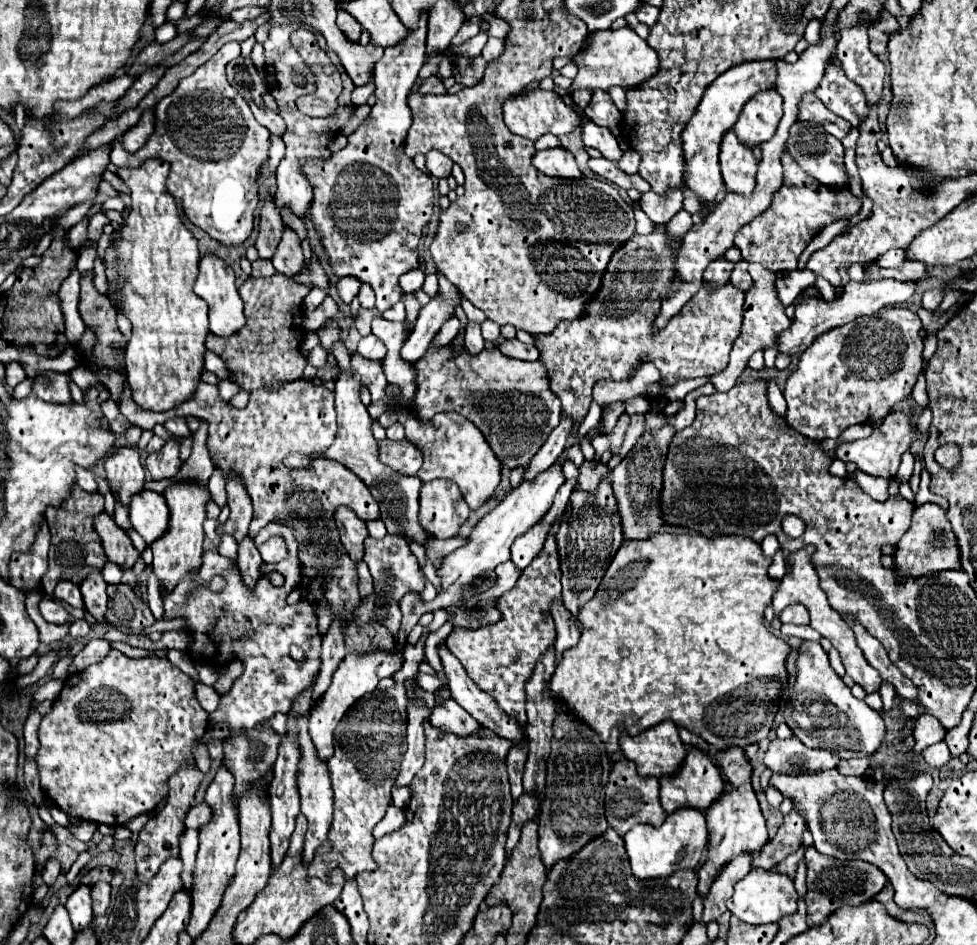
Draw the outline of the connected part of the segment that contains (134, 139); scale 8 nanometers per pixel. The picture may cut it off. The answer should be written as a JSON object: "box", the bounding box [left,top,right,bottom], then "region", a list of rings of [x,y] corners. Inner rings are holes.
{"box":[124,110,154,152],"region":[[[146,110],[140,118],[140,122],[130,128],[124,134],[124,146],[128,152],[136,152],[138,148],[142,148],[142,144],[146,142],[146,138],[154,132],[154,110]]]}

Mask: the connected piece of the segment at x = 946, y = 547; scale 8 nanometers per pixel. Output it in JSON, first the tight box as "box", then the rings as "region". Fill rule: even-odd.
{"box":[894,504,960,576],"region":[[[922,504],[916,506],[912,524],[908,532],[902,536],[898,542],[898,548],[894,552],[894,566],[900,570],[902,576],[924,576],[936,570],[952,570],[960,568],[960,554],[958,554],[958,544],[956,536],[950,528],[950,522],[946,520],[942,508],[938,504]]]}

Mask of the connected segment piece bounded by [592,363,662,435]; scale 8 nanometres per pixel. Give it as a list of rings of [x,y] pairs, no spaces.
[[[652,363],[640,365],[634,378],[624,382],[598,380],[594,384],[592,398],[602,407],[600,435],[611,432],[621,414],[625,412],[624,404],[627,400],[643,395],[645,386],[660,380],[662,380],[661,374],[658,374]]]

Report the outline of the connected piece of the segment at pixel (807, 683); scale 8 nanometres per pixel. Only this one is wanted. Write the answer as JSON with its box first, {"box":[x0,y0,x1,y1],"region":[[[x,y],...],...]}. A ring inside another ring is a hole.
{"box":[786,642,886,758],"region":[[[802,642],[800,658],[796,662],[796,684],[792,696],[798,700],[786,710],[786,724],[792,728],[808,748],[822,748],[838,752],[840,758],[868,758],[886,740],[886,724],[882,716],[872,710],[864,700],[856,700],[850,688],[836,676],[830,666],[828,654],[818,642]],[[820,704],[820,708],[818,708]],[[820,742],[820,744],[818,744]],[[836,746],[844,746],[836,750]]]}

